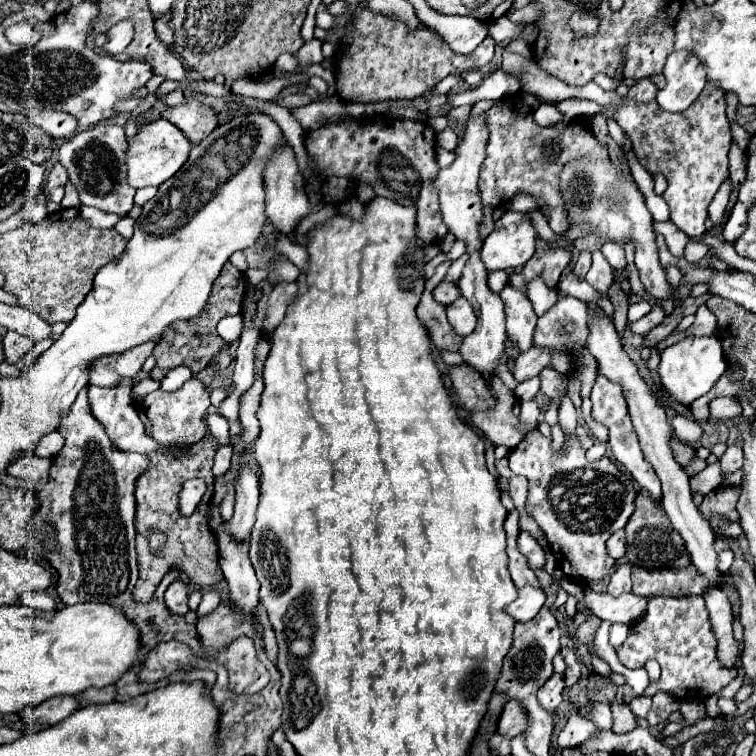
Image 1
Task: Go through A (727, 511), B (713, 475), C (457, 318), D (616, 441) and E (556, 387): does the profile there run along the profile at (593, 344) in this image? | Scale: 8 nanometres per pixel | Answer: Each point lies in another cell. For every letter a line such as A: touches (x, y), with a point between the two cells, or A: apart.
A: touches (702, 515)
B: touches (690, 487)
C: apart
D: touches (636, 433)
E: apart

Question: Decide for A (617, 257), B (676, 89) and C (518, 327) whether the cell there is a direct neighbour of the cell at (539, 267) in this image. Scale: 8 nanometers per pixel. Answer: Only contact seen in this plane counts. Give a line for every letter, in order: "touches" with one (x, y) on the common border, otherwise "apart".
A: apart
B: apart
C: touches (516, 288)

